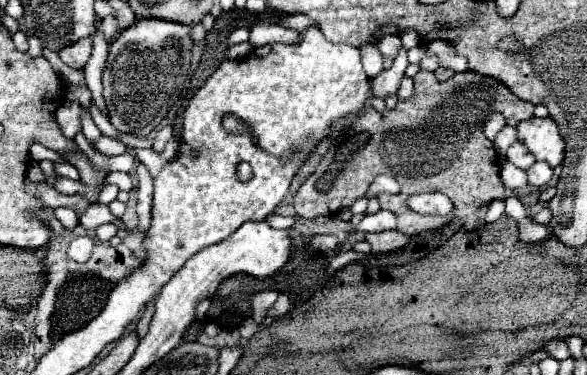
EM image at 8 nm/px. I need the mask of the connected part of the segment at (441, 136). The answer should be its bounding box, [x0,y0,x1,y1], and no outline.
[294,69,534,237]

